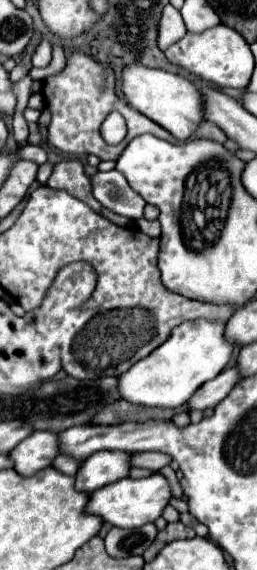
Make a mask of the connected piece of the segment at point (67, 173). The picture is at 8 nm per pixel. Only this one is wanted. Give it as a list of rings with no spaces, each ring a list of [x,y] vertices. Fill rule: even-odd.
[[[68,160],[68,162],[60,162],[56,166],[56,170],[52,172],[48,184],[48,188],[52,190],[66,190],[68,194],[72,194],[74,198],[82,200],[84,204],[88,204],[94,212],[106,216],[108,220],[112,220],[114,224],[118,226],[126,226],[128,224],[128,218],[122,218],[122,216],[116,216],[114,212],[108,212],[102,208],[100,202],[94,200],[92,196],[92,188],[90,188],[90,180],[88,176],[84,174],[84,168],[78,160]]]

